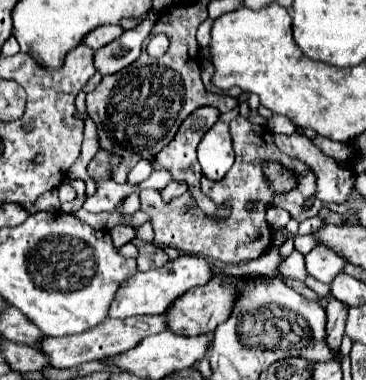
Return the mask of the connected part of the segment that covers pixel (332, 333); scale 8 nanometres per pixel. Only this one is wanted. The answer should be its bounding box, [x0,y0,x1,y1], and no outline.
[327,296,349,350]

